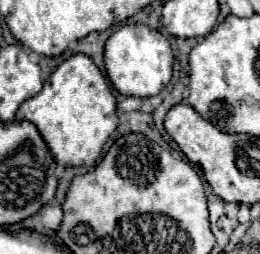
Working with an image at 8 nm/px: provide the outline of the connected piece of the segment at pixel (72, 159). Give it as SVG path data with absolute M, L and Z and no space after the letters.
M72 55L68 57L44 83L44 89L34 95L32 99L24 101L16 113L18 119L28 119L40 135L44 135L44 143L48 143L48 149L52 151L52 157L62 167L88 167L94 165L102 153L102 147L106 139L114 133L118 119L116 119L116 99L110 91L110 85L106 77L100 73L100 69L94 65L94 61L86 55Z

